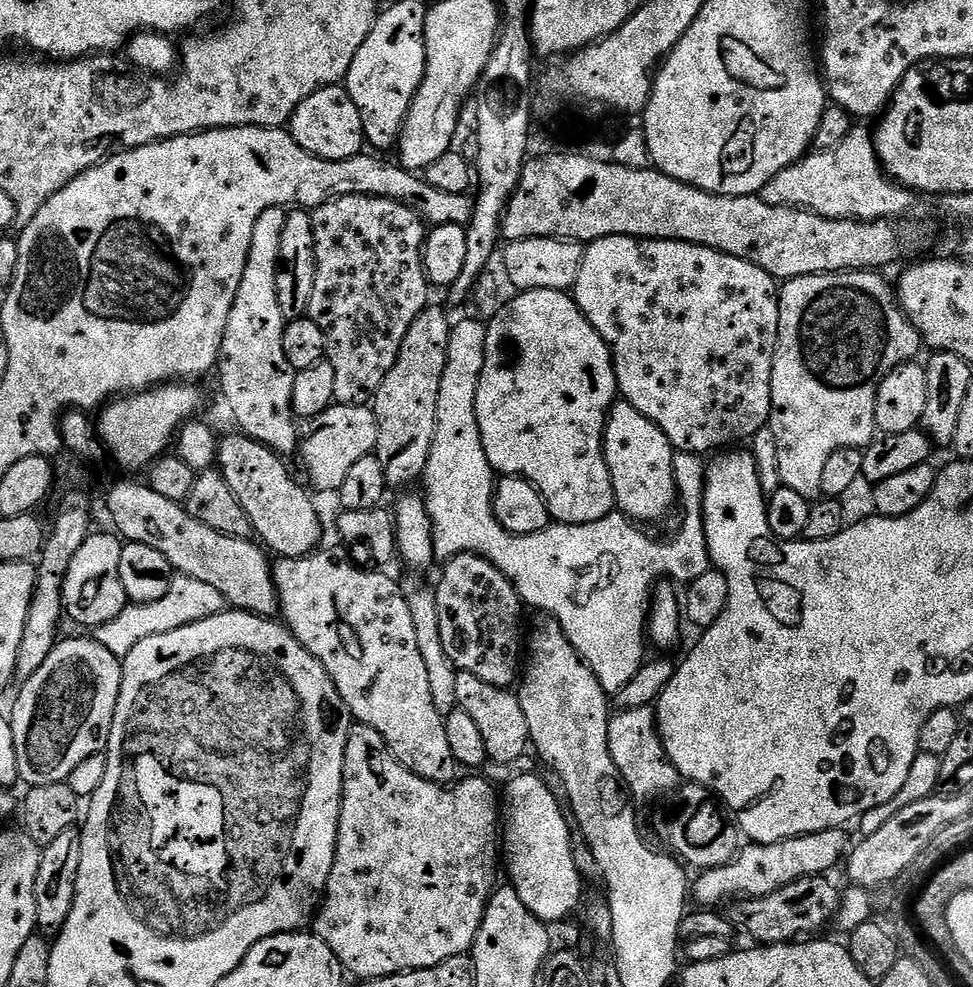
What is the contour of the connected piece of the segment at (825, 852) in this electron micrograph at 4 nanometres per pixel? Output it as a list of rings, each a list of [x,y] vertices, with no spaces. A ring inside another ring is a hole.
[[[831,828],[805,836],[795,836],[782,842],[769,844],[745,843],[728,864],[717,868],[705,868],[694,880],[694,900],[700,906],[720,906],[723,900],[737,898],[753,900],[774,894],[790,882],[798,882],[807,876],[823,876],[831,873],[836,863],[843,861],[850,851],[847,831],[844,828]]]

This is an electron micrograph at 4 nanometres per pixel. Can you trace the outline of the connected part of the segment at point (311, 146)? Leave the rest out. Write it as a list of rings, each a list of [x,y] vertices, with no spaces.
[[[340,84],[318,90],[302,101],[292,115],[290,134],[302,150],[323,160],[345,160],[361,155],[366,148],[362,114],[358,114],[358,106],[354,106],[354,98],[350,98],[347,87]]]

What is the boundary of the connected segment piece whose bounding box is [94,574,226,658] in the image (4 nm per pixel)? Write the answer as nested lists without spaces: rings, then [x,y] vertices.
[[[176,574],[173,575],[170,590],[166,590],[166,595],[158,598],[158,602],[129,603],[128,607],[122,610],[122,614],[114,618],[114,622],[106,622],[102,627],[95,629],[94,638],[102,646],[106,646],[110,654],[123,658],[130,654],[130,650],[134,650],[134,646],[138,646],[138,642],[142,642],[142,638],[154,638],[158,634],[166,634],[170,630],[178,630],[194,622],[202,622],[225,611],[225,608],[226,602],[222,594],[214,590],[214,586],[198,582],[198,578]]]

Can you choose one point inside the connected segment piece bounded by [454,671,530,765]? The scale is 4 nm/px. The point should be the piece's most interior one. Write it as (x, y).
(497, 712)

